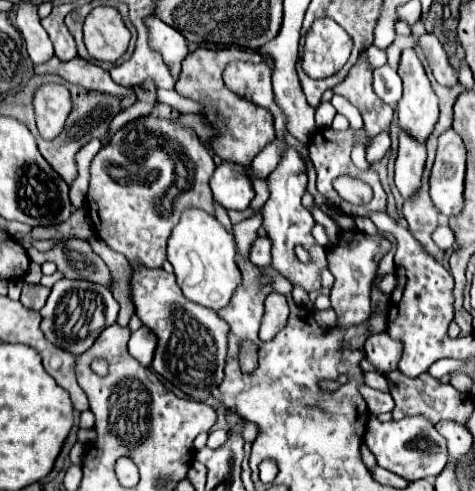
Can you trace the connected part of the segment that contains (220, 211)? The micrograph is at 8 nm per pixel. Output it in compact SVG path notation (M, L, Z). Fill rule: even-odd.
M214 201L215 217L216 219L227 228L229 234L233 234L233 224L230 221L227 210L223 208L219 203Z

